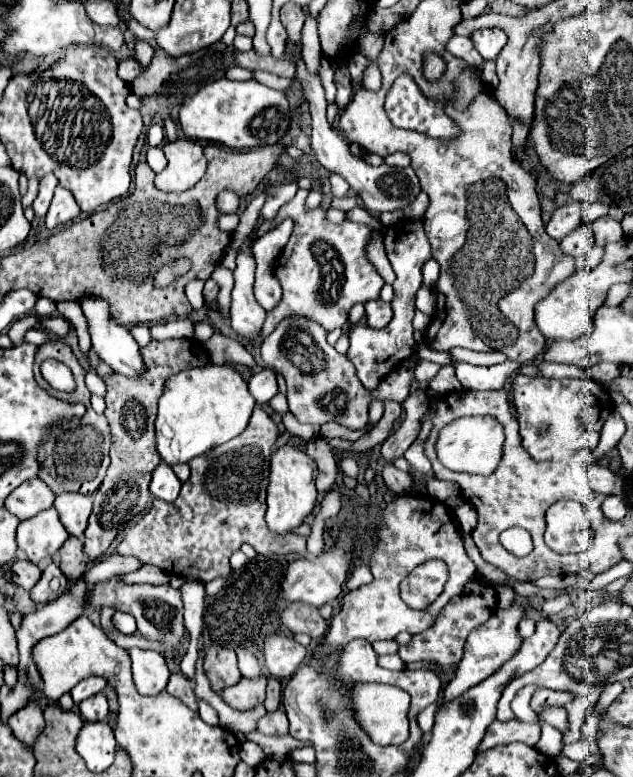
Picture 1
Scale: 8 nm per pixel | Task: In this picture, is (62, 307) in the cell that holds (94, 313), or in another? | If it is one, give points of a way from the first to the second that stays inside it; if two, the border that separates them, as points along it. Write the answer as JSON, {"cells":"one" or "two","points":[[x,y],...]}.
{"cells":"two","points":[[78,301],[81,309],[83,309],[83,315],[85,315],[85,319],[89,323],[92,347]]}

